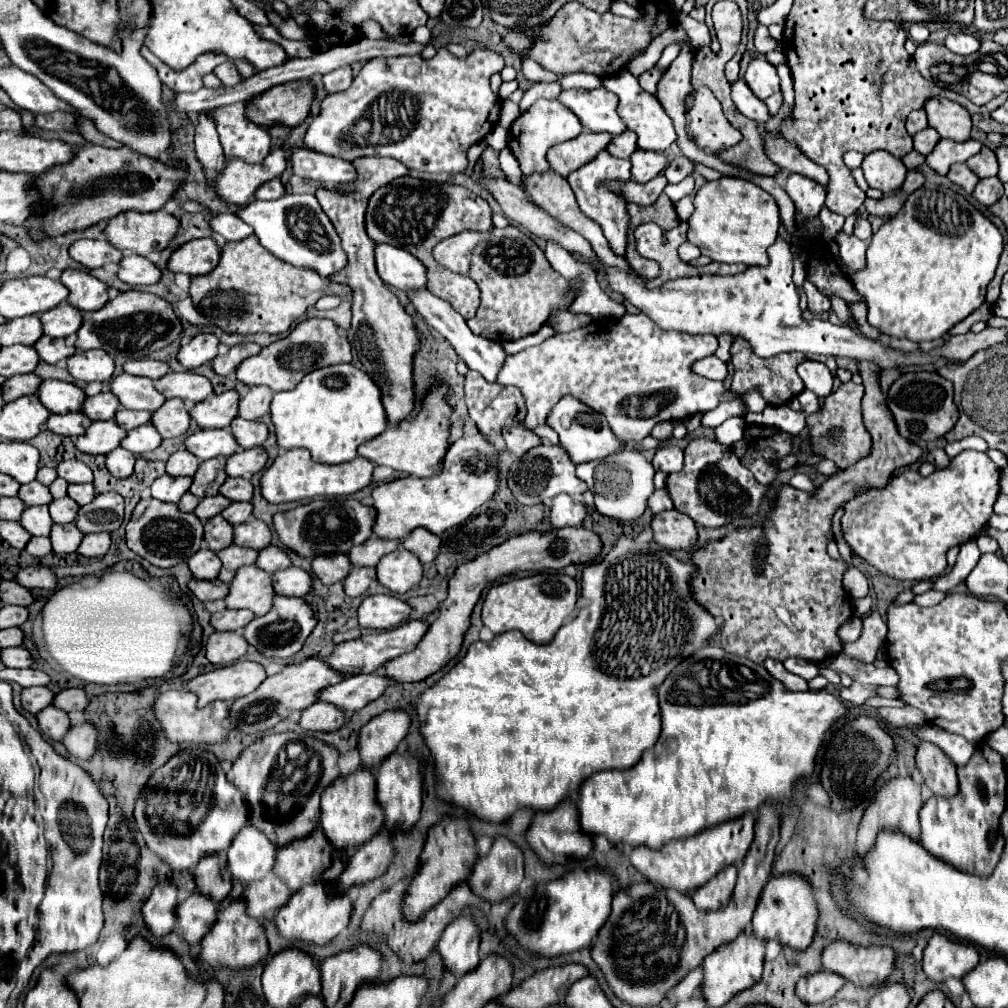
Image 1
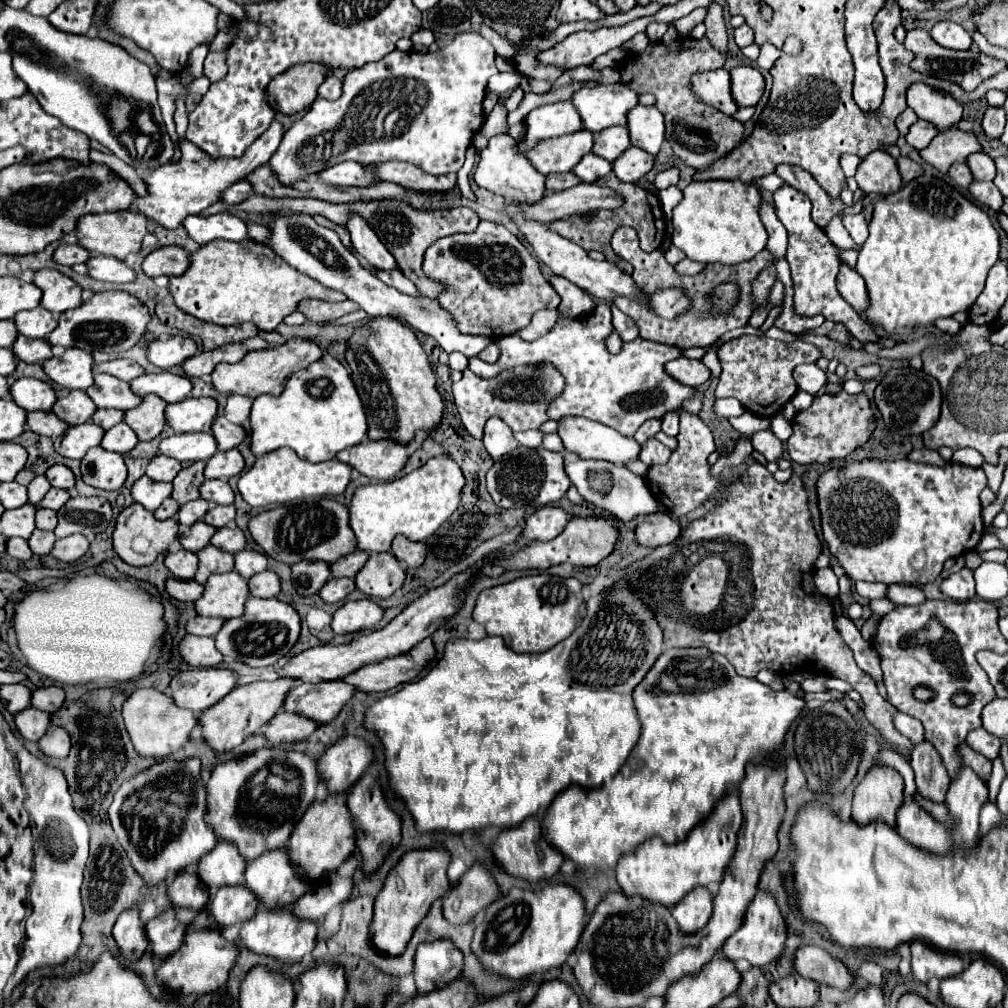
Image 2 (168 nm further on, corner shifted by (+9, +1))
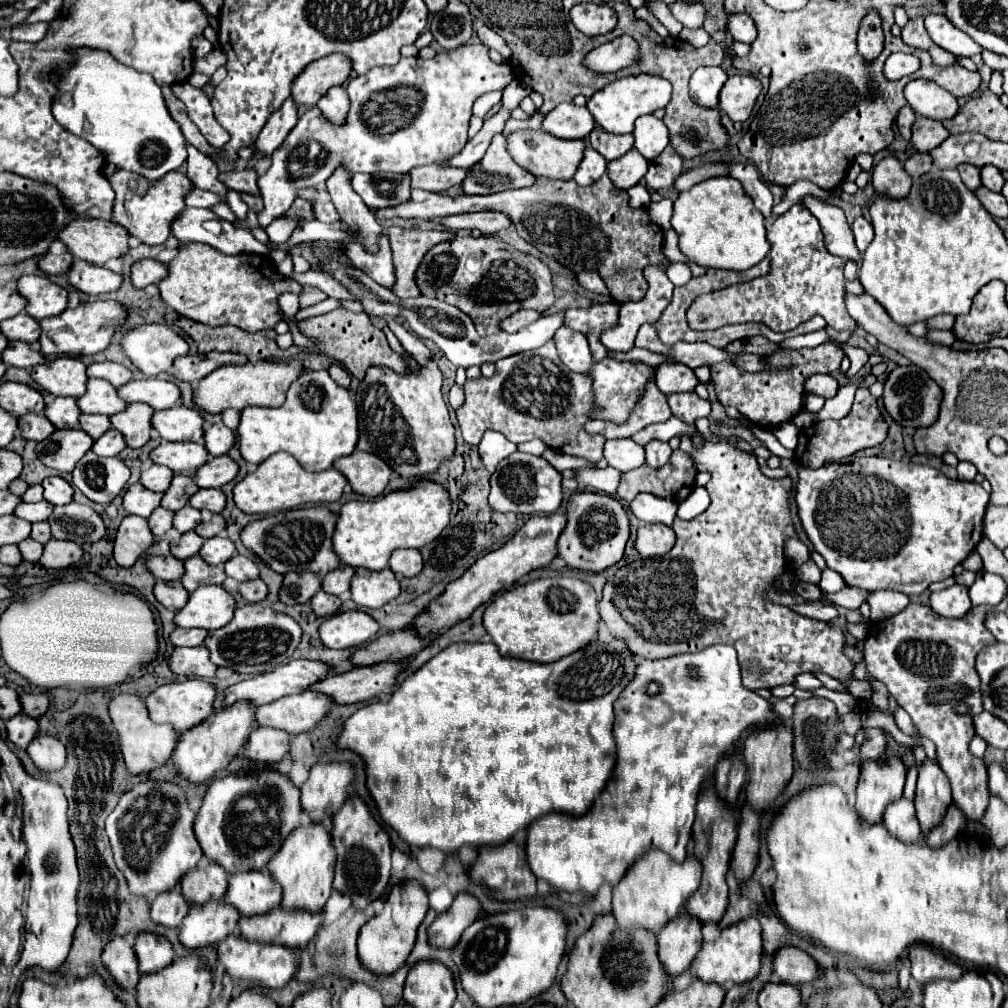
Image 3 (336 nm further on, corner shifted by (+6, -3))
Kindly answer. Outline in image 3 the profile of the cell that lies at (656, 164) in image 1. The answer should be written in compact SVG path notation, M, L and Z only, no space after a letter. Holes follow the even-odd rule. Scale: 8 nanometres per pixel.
M630 149L626 155L618 157L616 161L610 161L606 173L612 179L614 187L630 189L642 181L646 171L648 171L648 161L638 151Z

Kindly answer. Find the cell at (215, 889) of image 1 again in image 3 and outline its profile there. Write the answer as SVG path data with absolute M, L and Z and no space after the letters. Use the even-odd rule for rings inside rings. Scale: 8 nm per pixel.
M172 889L166 893L160 893L154 903L150 905L150 919L156 925L162 927L180 927L182 919L186 917L190 905L186 905L186 901L182 899L182 893Z

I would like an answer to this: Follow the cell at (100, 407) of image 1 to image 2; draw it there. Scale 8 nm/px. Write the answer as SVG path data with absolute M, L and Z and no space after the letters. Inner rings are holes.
M71 391L67 397L61 397L53 405L53 413L69 425L81 425L89 421L95 411L97 407L91 403L91 397L85 391Z

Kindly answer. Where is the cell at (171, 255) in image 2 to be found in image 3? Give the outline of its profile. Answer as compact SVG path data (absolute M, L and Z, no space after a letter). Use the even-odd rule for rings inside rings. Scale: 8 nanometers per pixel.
M144 259L130 267L130 281L136 289L144 289L150 283L158 283L158 279L162 277L166 277L166 265L154 259Z

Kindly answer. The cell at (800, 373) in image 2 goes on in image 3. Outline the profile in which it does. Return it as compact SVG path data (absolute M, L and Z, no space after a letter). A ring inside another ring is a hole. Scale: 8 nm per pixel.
M812 375L806 385L804 385L806 393L814 393L814 395L820 395L820 397L834 397L840 389L838 381L832 377L832 375Z

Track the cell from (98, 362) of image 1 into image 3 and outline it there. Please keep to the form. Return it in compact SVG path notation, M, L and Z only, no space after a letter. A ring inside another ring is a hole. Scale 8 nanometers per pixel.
M56 357L32 369L32 379L52 395L82 397L86 391L86 365L76 357Z

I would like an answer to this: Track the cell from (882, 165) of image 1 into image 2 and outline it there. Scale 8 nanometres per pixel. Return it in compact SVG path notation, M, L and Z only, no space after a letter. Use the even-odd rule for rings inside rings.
M881 149L871 151L871 155L867 155L859 163L855 179L859 189L865 193L891 195L901 189L901 175L897 171L897 163Z

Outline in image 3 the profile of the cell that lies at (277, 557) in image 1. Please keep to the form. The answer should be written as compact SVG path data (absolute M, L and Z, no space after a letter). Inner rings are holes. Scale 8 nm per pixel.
M234 555L232 559L228 559L224 563L224 571L228 577L236 579L236 581L248 581L248 579L258 579L260 571L256 567L256 563L248 557L242 555Z

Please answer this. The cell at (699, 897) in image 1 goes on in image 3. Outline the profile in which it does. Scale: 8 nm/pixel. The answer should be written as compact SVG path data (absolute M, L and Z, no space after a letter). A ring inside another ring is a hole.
M686 913L678 915L658 933L658 959L668 979L682 975L702 945L702 923Z

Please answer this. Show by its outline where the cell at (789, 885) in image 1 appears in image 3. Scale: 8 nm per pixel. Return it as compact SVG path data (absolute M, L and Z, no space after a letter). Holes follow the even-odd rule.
M744 919L738 923L732 923L722 929L720 937L712 943L704 943L698 951L692 969L696 977L704 983L718 983L724 985L726 981L732 983L746 983L758 975L760 969L760 957L762 957L762 929L758 925L758 919Z

